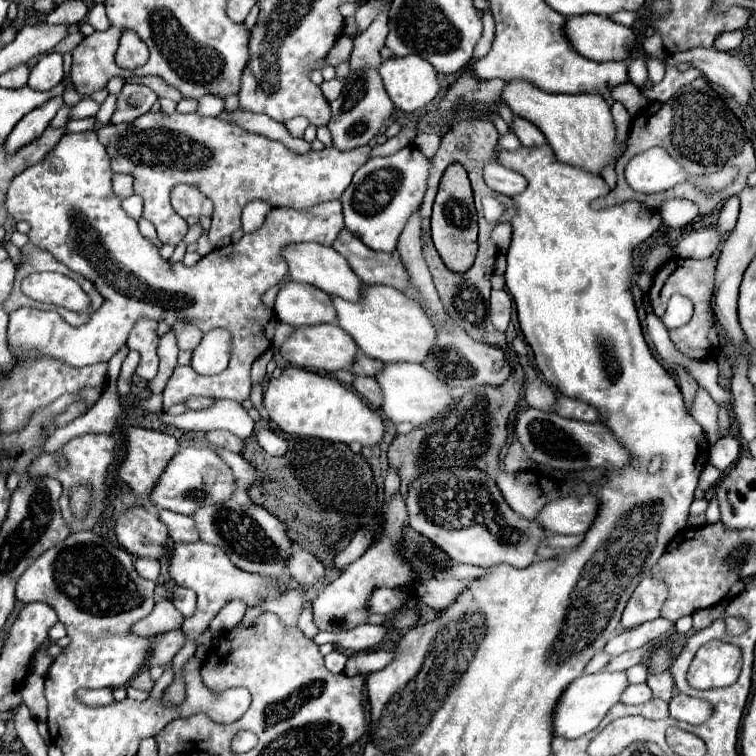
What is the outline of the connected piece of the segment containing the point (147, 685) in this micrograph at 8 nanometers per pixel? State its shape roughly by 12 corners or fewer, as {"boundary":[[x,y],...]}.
{"boundary":[[144,669],[130,681],[134,689],[150,691],[154,679]]}

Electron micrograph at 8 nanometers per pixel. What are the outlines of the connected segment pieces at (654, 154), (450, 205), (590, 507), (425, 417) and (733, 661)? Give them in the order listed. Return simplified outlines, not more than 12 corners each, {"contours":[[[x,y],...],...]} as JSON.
{"contours":[[[648,149],[626,167],[628,185],[666,191],[688,173],[664,149]],[[468,173],[438,187],[432,241],[456,273],[474,263],[478,223]],[[592,493],[548,503],[536,521],[552,533],[582,535],[600,501]],[[418,363],[376,375],[382,411],[422,427],[454,405],[452,387]],[[732,643],[698,649],[688,683],[696,689],[732,685],[742,667]]]}

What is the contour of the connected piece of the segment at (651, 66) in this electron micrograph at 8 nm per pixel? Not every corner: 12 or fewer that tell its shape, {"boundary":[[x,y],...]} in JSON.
{"boundary":[[648,61],[648,75],[652,83],[664,77],[664,63]]}

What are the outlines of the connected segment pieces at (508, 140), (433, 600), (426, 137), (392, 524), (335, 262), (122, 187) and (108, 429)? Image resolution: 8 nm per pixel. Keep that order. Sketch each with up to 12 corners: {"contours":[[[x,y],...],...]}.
{"contours":[[[513,131],[500,136],[498,144],[508,151],[515,151],[521,143]],[[468,581],[416,585],[416,597],[440,613]],[[420,133],[414,145],[432,157],[440,147],[440,137],[436,133]],[[400,491],[388,499],[384,537],[314,601],[320,631],[368,621],[380,587],[412,583],[396,557],[408,525]],[[320,243],[288,245],[292,281],[360,301],[364,283]],[[114,175],[114,193],[120,199],[130,197],[132,177]],[[129,348],[108,362],[108,383],[96,405],[58,427],[44,453],[86,433],[114,433],[122,407],[117,379]]]}

